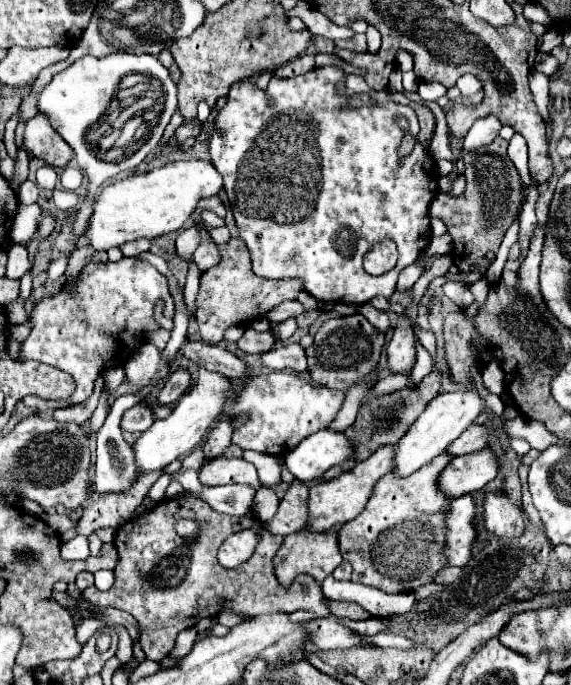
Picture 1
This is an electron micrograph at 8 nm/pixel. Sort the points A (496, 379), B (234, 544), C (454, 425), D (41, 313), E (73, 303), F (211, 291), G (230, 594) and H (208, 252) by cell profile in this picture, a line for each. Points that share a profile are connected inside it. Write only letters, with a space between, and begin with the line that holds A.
A
B
C
D E
F
G
H

